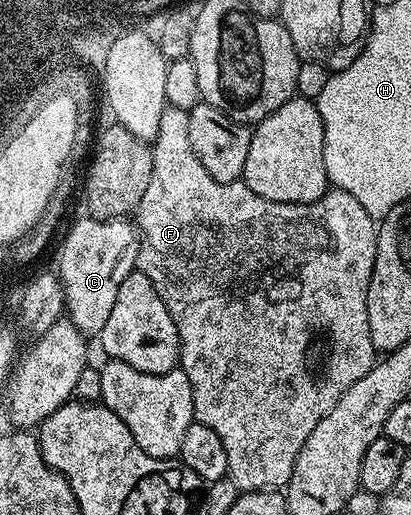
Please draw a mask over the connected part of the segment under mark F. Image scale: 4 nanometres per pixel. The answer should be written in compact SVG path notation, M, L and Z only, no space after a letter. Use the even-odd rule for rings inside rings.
M166 106L161 113L161 125L157 125L157 137L153 140L151 156L153 157L153 177L149 177L149 189L145 189L145 197L141 197L141 205L133 213L133 223L139 236L139 260L137 270L145 273L149 281L153 281L153 289L165 301L165 309L169 309L169 317L173 317L173 325L177 325L179 334L178 366L189 377L189 385L193 389L193 409L195 422L209 425L217 437L221 437L221 445L225 445L225 457L229 457L227 473L229 478L244 491L274 491L286 488L291 479L293 465L297 461L297 453L301 453L301 445L309 441L309 433L317 429L317 421L337 405L337 401L369 369L377 362L377 352L369 337L369 313L367 312L367 290L373 277L373 265L377 257L377 220L351 194L338 189L329 189L317 201L312 203L282 203L281 201L265 201L265 197L257 197L249 185L241 181L218 183L209 173L205 173L205 165L197 161L197 153L193 153L193 145L189 145L189 117L185 109ZM311 335L323 335L327 342L327 360L323 363L323 376L314 379L307 368L307 350L311 347Z

